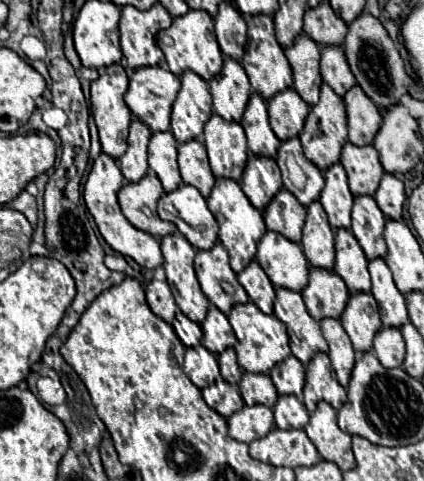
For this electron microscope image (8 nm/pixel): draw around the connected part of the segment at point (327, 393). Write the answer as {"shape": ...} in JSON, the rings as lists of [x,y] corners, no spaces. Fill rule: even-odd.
{"shape":[[[325,353],[313,357],[307,365],[307,381],[303,387],[303,403],[309,413],[315,411],[319,401],[327,401],[335,411],[345,405],[347,391],[337,383],[333,375],[333,367]]]}

